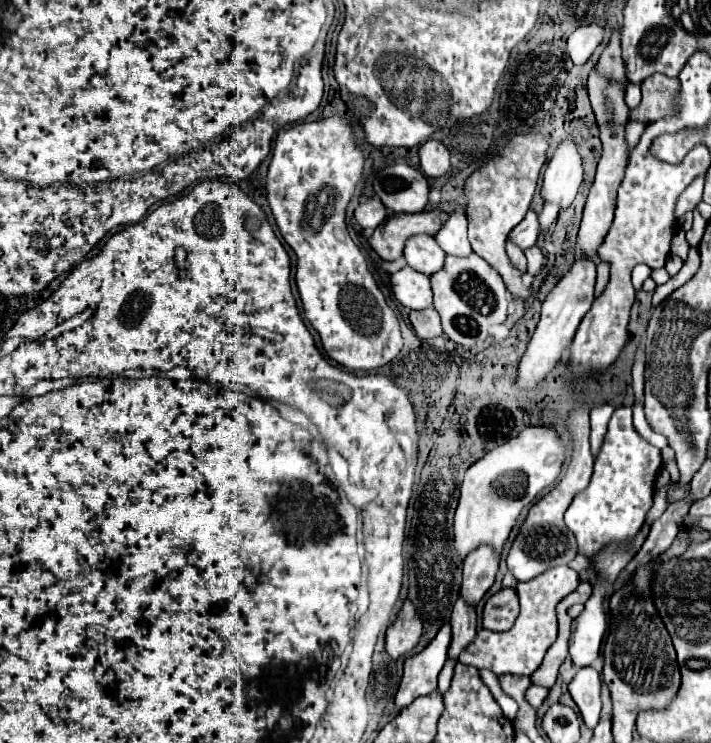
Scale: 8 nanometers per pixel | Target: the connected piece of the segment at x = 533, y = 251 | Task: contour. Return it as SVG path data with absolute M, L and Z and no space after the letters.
M537 245L535 247L529 247L529 249L525 249L525 257L527 257L527 273L529 275L537 275L537 271L545 263L545 257L543 257L541 249Z

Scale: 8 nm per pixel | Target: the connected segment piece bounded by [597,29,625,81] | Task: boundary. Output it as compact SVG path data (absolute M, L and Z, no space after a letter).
M613 29L609 43L605 45L597 69L601 69L603 73L607 73L613 81L625 81L625 67L623 67L623 59L621 59L621 47L619 47L619 31Z

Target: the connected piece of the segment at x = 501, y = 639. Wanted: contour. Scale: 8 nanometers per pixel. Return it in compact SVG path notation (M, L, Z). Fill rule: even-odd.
M553 567L539 577L517 583L515 591L519 595L521 603L521 613L515 621L515 625L505 631L505 633L493 633L487 629L481 629L473 643L459 655L459 661L465 665L473 665L477 669L489 669L495 675L505 675L505 673L515 673L515 675L533 675L547 649L553 645L557 639L557 615L555 615L555 605L567 597L571 591L575 591L579 585L579 575L571 567Z

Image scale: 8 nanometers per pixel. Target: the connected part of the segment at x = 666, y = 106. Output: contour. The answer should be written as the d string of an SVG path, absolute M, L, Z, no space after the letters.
M661 73L647 77L641 83L641 91L643 91L641 105L631 111L631 119L653 123L661 117L671 115L675 111L673 97L677 89L679 89L679 83L673 77L665 77Z

